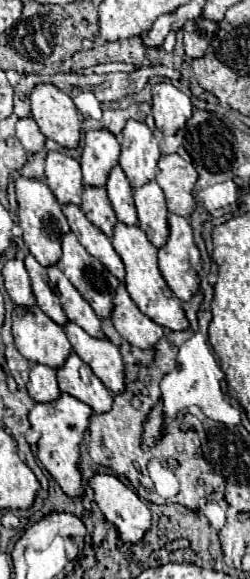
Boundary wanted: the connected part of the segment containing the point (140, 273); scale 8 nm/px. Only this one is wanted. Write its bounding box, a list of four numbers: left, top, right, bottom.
[111,223,189,331]

